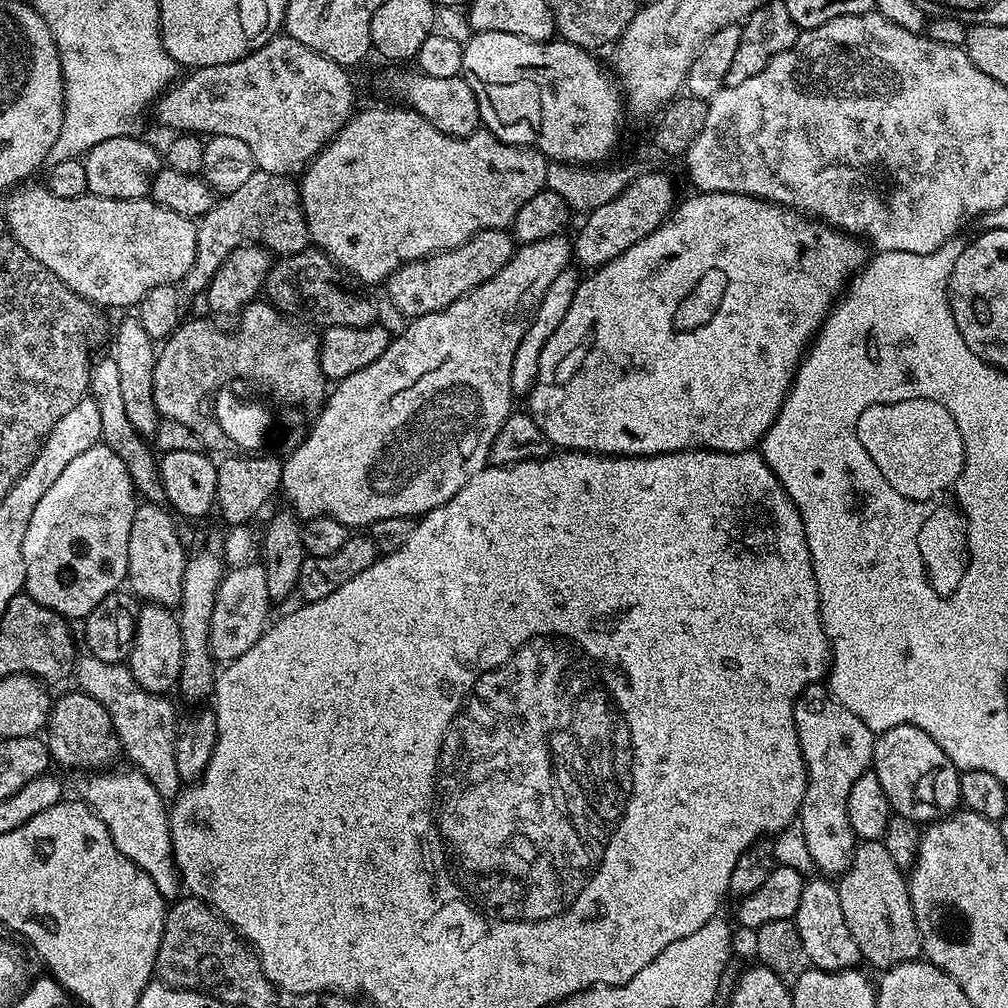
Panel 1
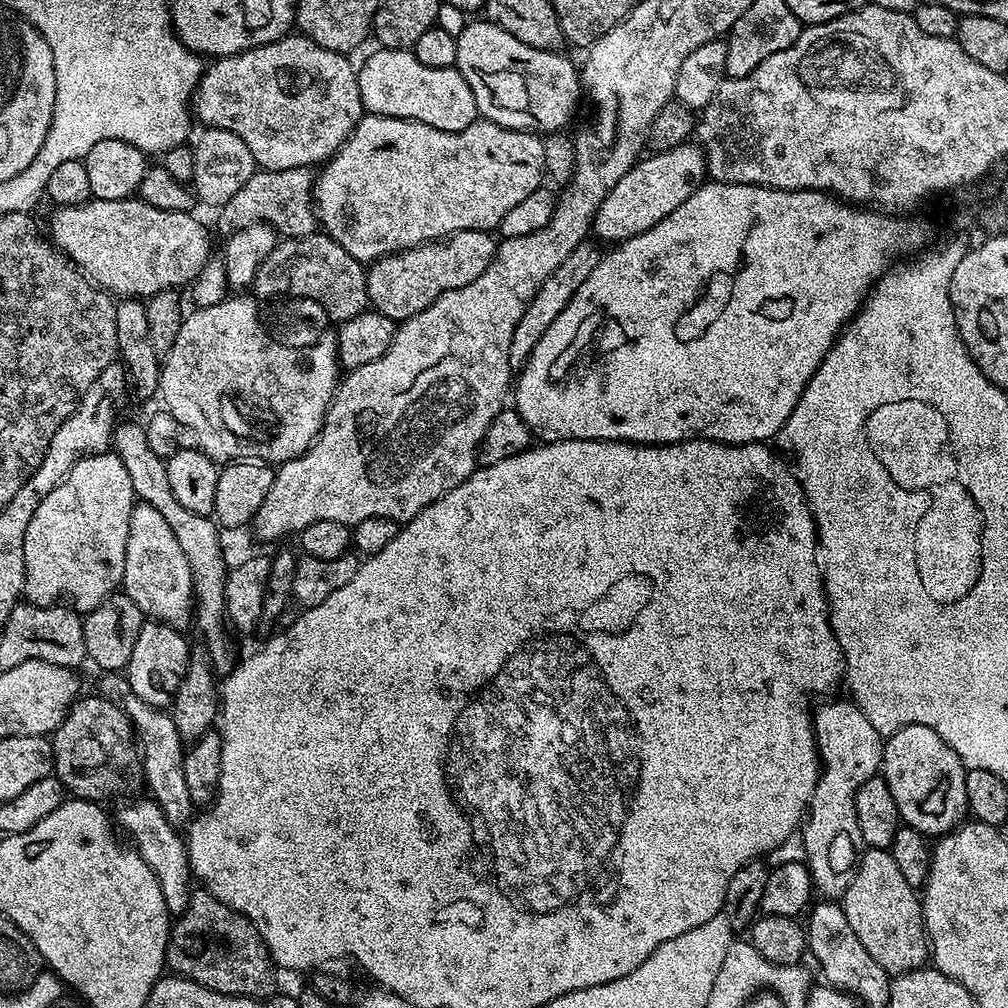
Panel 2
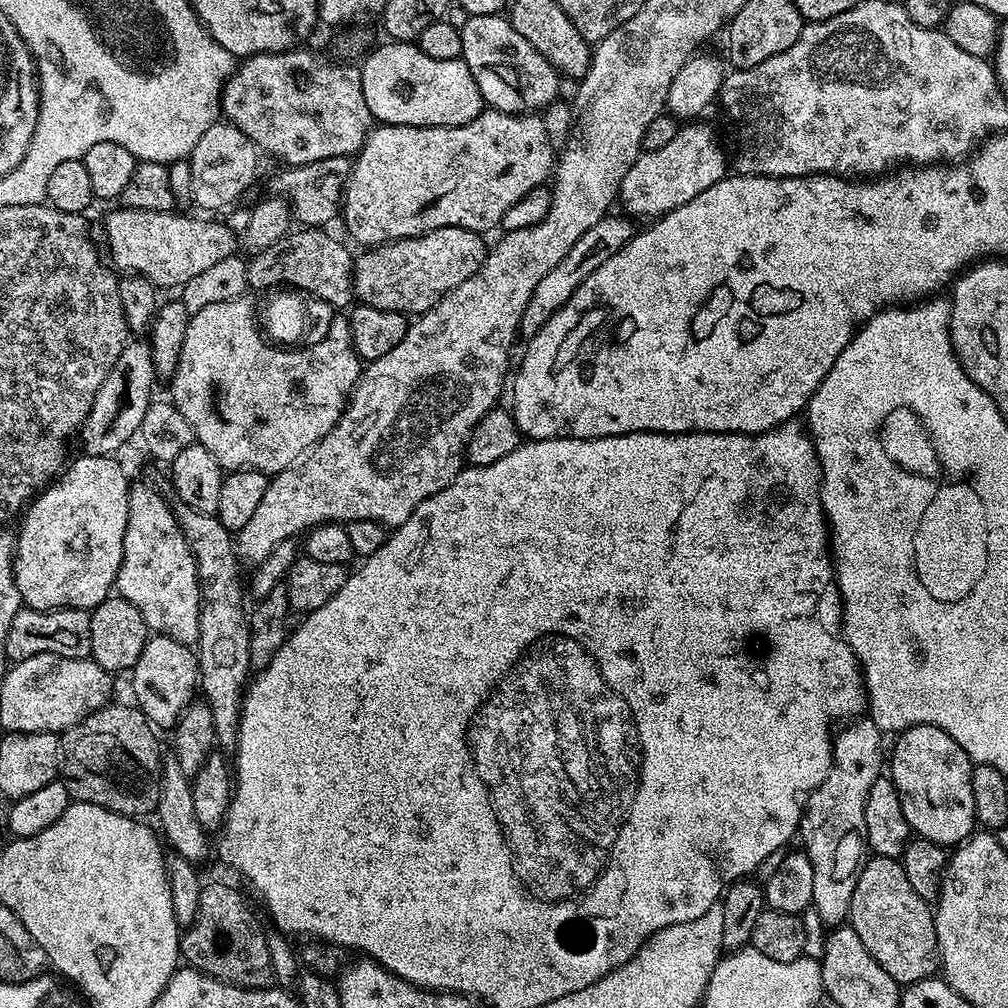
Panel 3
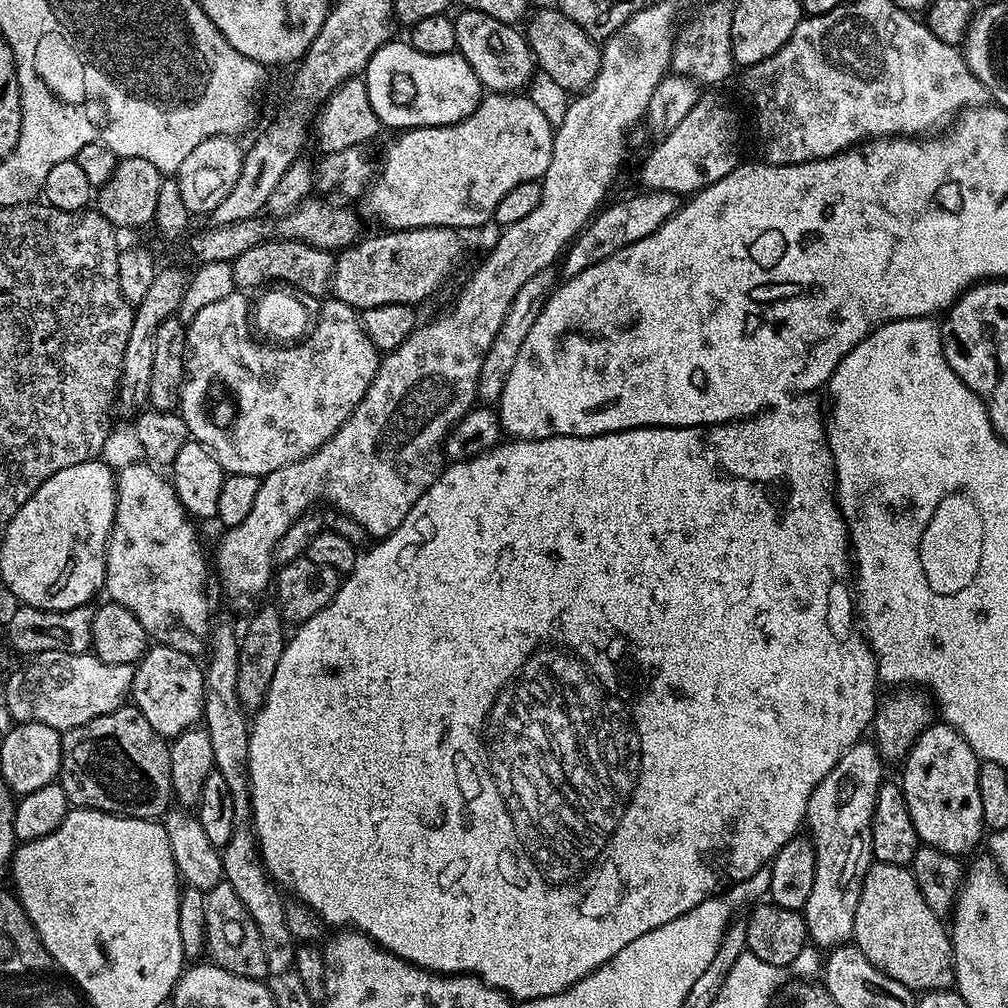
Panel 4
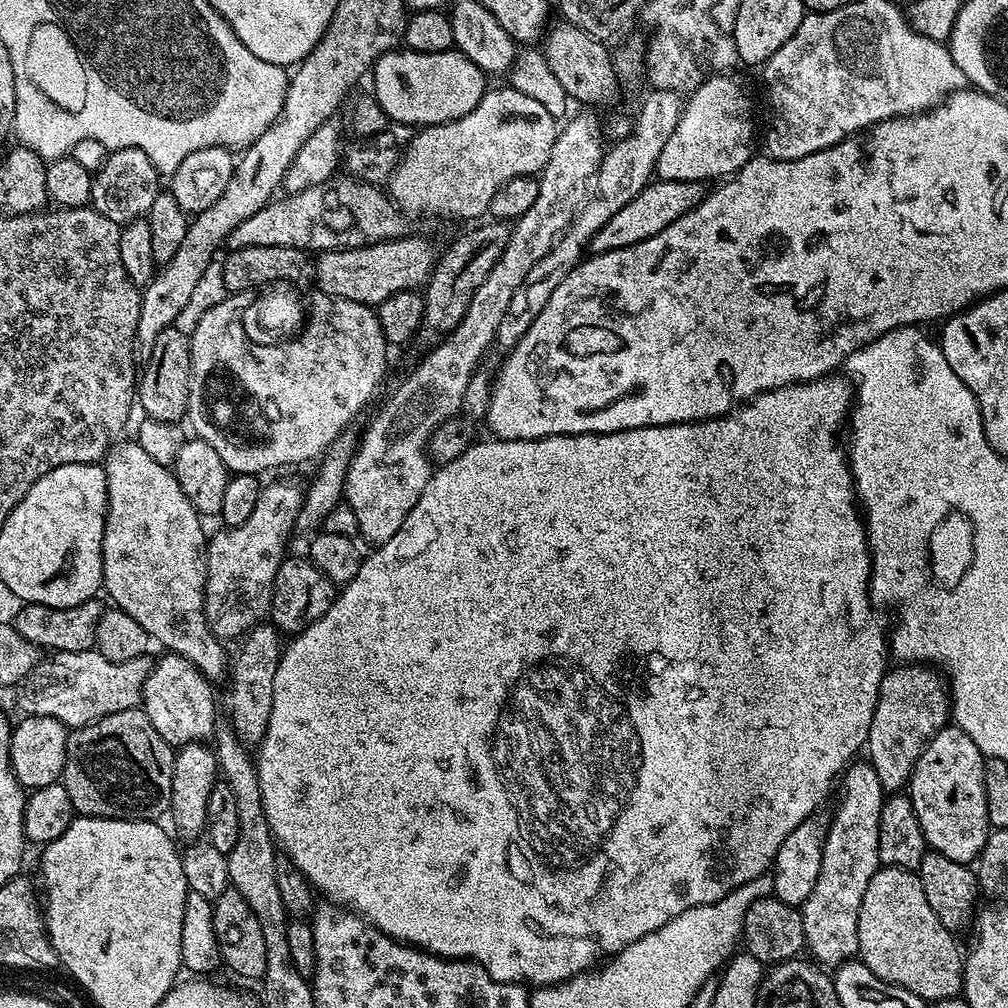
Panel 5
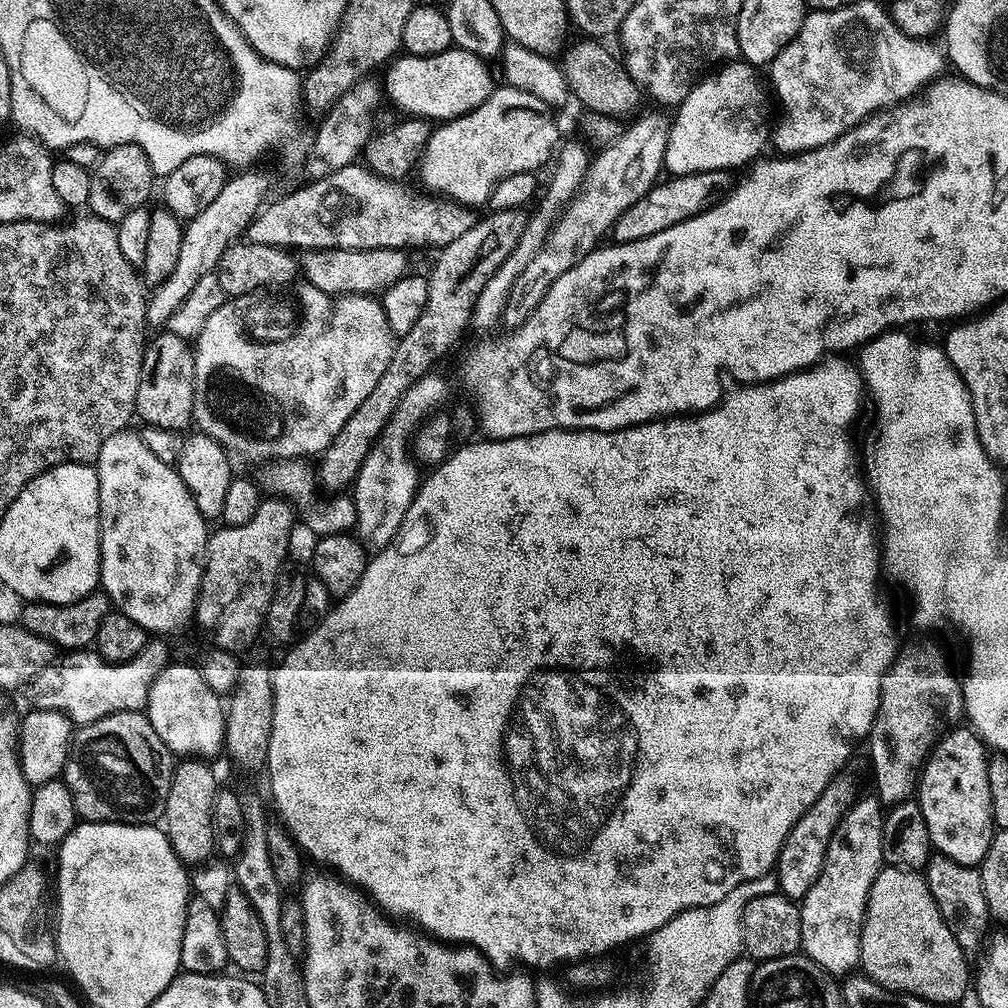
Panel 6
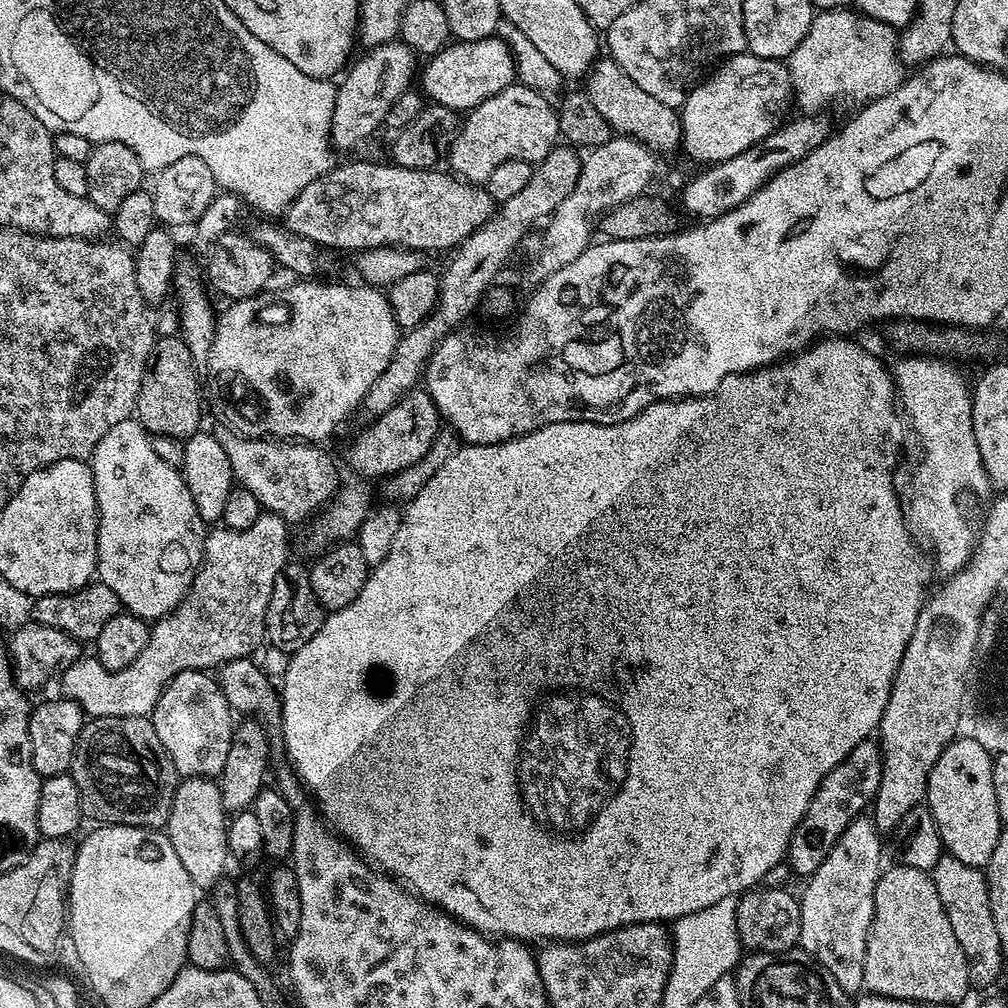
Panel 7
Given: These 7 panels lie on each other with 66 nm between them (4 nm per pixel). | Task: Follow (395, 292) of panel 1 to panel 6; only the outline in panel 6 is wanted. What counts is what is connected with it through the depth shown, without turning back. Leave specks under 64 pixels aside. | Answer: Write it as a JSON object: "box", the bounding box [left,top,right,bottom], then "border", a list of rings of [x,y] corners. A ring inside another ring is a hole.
{"box":[298,248,409,296],"border":[[[306,248],[298,256],[298,272],[310,286],[318,286],[327,296],[370,296],[382,294],[409,271],[408,260],[398,248]]]}

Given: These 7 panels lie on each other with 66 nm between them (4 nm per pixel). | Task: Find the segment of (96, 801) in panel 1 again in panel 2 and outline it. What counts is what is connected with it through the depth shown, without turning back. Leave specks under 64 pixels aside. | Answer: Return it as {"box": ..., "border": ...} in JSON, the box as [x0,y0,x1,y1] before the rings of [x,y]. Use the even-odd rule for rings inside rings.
{"box":[114,798,194,918],"border":[[[132,798],[121,803],[124,805],[117,810],[116,816],[114,812],[114,820],[119,831],[121,833],[124,831],[133,840],[131,843],[134,845],[135,851],[139,852],[146,862],[146,866],[150,866],[150,870],[156,872],[158,886],[162,886],[162,902],[166,902],[169,917],[175,918],[184,913],[186,906],[190,906],[190,898],[194,891],[194,877],[188,857],[188,845],[185,837],[181,833],[180,836],[176,833],[179,832],[177,825],[168,821],[166,814],[162,814],[162,810],[157,806],[155,800],[140,799]]]}

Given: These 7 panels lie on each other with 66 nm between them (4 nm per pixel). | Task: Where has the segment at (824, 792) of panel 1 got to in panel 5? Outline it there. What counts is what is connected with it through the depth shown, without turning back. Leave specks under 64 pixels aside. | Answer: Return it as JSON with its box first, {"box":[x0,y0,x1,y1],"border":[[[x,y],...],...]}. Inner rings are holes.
{"box":[802,762,886,966],"border":[[[853,762],[843,773],[843,780],[844,797],[836,813],[830,816],[822,850],[822,870],[818,870],[818,882],[814,882],[814,890],[802,906],[807,951],[812,951],[813,961],[824,966],[839,966],[859,953],[858,910],[862,906],[862,894],[866,894],[870,878],[874,878],[877,868],[881,867],[878,822],[886,793],[878,782],[878,774],[874,774],[870,763]]]}

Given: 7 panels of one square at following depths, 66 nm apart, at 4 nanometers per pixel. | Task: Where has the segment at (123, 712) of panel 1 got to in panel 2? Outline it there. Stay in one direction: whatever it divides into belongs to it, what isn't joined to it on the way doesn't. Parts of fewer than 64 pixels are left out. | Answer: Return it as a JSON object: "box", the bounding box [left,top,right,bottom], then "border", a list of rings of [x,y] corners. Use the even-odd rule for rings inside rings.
{"box":[99,674,194,826],"border":[[[104,674],[99,678],[99,695],[118,698],[120,707],[130,718],[140,749],[140,765],[144,767],[144,783],[147,791],[152,791],[149,792],[151,799],[155,800],[162,814],[166,814],[169,822],[177,826],[187,825],[194,815],[194,805],[186,787],[186,774],[182,774],[186,744],[181,740],[171,715],[165,709],[142,702],[138,694],[129,692],[127,679],[123,675]]]}

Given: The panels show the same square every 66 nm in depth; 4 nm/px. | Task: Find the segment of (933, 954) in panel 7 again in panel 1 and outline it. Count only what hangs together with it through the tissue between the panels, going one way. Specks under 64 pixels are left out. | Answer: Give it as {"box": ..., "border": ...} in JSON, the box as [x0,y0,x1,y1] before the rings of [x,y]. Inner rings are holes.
{"box":[838,842,921,970],"border":[[[883,842],[857,843],[850,866],[839,877],[838,887],[846,926],[850,926],[850,934],[854,934],[854,942],[858,942],[865,961],[869,960],[879,970],[887,970],[895,964],[921,959],[920,931],[910,902],[908,882],[902,869],[894,866],[894,858],[890,858]]]}

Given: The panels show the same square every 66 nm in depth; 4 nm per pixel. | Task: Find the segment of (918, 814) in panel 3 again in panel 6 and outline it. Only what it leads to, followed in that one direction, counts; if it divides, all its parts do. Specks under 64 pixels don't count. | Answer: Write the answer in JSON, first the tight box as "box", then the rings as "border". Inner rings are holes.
{"box":[918,726,994,866],"border":[[[957,726],[936,743],[920,773],[918,803],[922,818],[926,818],[926,828],[930,830],[930,842],[939,855],[954,858],[954,862],[979,866],[982,858],[986,858],[986,850],[990,850],[994,825],[990,810],[990,781],[986,778],[989,755],[984,741],[971,727]]]}

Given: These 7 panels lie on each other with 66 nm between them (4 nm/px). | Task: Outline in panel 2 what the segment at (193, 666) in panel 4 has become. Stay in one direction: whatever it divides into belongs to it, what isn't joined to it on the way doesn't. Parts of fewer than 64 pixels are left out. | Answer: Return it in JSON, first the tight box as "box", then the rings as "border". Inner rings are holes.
{"box":[126,622,190,709],"border":[[[146,622],[138,634],[138,642],[134,642],[134,654],[130,654],[130,662],[126,669],[128,691],[138,694],[142,702],[155,708],[167,709],[171,705],[174,694],[180,685],[180,678],[188,669],[188,653],[190,643],[179,628],[168,624]]]}

